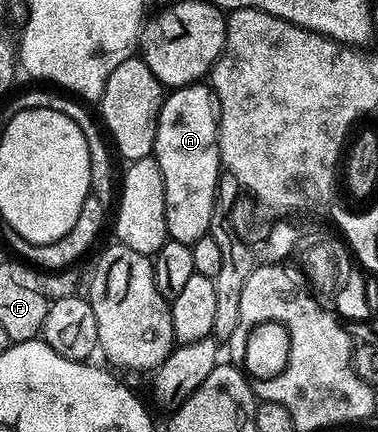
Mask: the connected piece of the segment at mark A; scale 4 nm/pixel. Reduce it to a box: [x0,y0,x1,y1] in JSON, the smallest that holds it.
[153,84,221,243]

